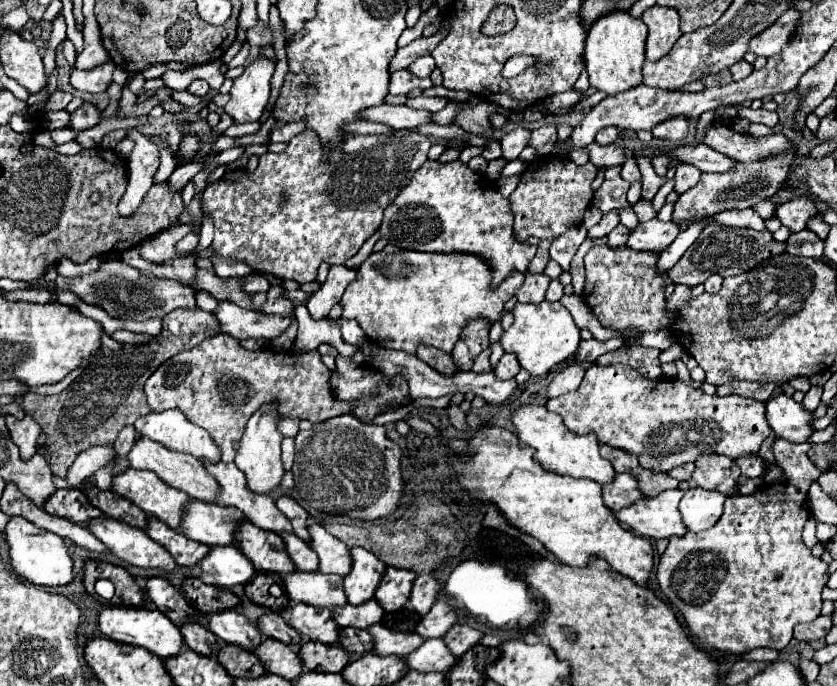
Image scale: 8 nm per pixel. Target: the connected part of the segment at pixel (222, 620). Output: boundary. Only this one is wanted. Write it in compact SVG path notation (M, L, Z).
M236 609L208 613L206 619L208 619L208 629L222 641L240 645L248 651L254 651L254 647L262 641L262 633L256 629L256 625L252 625Z

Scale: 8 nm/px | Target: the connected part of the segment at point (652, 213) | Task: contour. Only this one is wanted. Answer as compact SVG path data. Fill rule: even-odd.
M640 199L634 205L634 213L638 215L640 221L648 221L648 219L654 219L656 217L656 209L654 209L652 201L648 201L648 199Z

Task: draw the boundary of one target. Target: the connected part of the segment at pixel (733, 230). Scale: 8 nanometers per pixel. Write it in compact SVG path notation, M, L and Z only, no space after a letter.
M706 225L706 229L700 233L700 237L688 247L688 251L682 255L682 259L668 271L668 277L672 279L672 283L684 283L688 287L694 287L694 285L700 285L704 283L710 275L720 275L720 277L732 277L732 275L740 275L744 271L750 271L752 267L756 267L758 263L766 261L766 259L772 259L776 257L778 253L784 253L786 251L786 243L778 243L772 233L768 229L764 231L754 231L754 229L740 229L740 227L720 227L720 225Z

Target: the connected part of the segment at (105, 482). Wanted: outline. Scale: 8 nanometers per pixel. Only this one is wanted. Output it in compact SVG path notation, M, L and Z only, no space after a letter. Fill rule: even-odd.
M114 459L110 461L110 463L106 463L102 469L98 469L96 473L94 473L94 479L96 479L96 485L100 487L100 489L110 489L110 479L112 479L112 469L114 469Z

